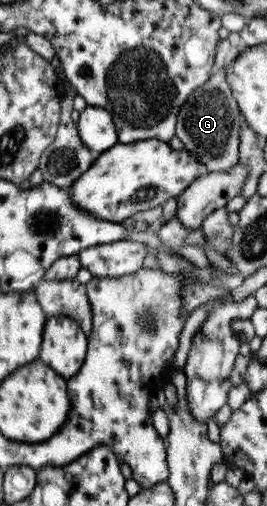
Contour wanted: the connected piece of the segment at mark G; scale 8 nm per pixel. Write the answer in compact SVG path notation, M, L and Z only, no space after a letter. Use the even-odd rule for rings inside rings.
M224 68L213 70L203 85L196 87L180 108L174 126L174 135L208 172L228 170L238 161L239 122L242 116L226 82Z

